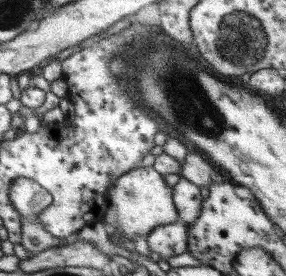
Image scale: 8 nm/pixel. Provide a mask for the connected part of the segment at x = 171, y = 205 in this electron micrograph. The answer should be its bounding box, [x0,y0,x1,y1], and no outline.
[104,166,181,241]

